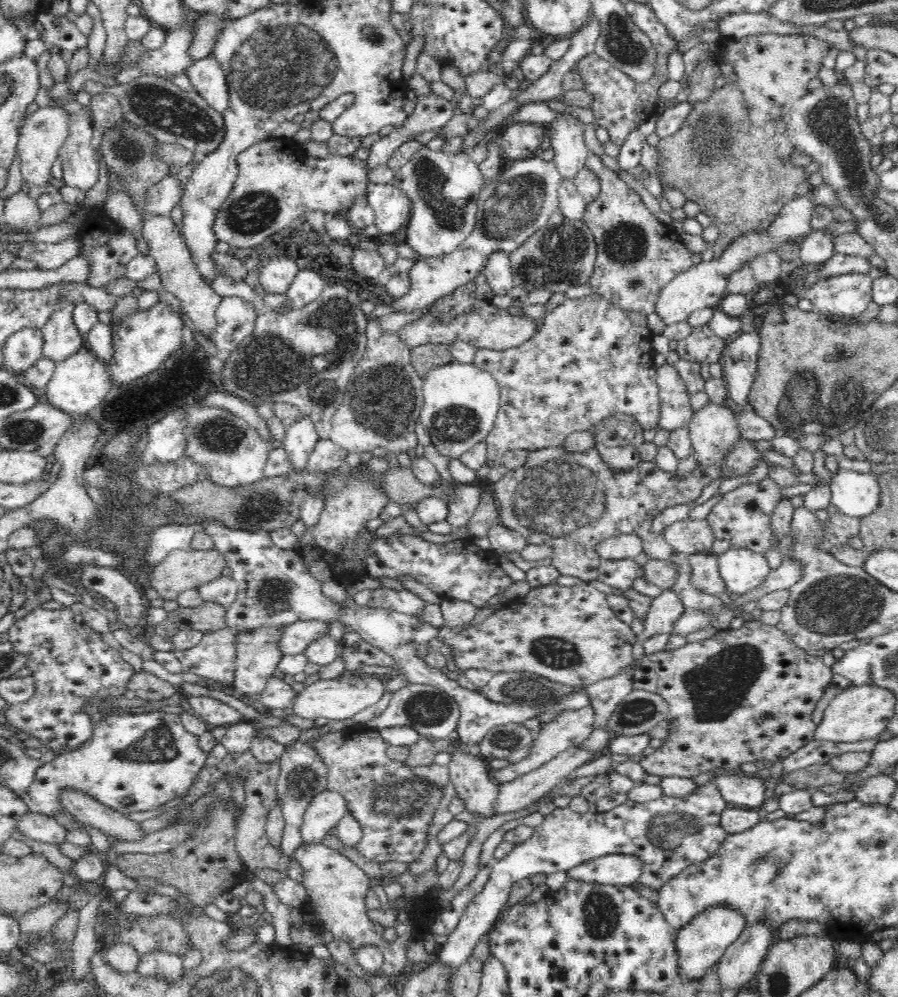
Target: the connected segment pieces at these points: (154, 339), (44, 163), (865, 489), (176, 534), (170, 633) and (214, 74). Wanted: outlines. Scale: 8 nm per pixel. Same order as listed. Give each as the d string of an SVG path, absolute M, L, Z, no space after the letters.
M158 301L148 312L138 312L126 318L120 326L113 328L114 356L109 366L111 378L119 384L130 384L158 370L172 352L180 350L184 337L184 320L174 312L166 301Z
M49 105L37 109L28 119L23 120L19 130L17 151L20 154L21 174L24 183L30 187L51 186L52 166L59 160L60 149L64 141L69 137L70 115L60 105Z
M840 468L830 478L831 503L839 512L864 518L880 504L881 488L874 475Z
M177 521L156 527L151 534L146 555L143 556L145 564L153 568L160 564L170 552L190 549L197 530L195 525L182 524Z
M204 601L194 608L182 608L172 611L167 619L155 626L152 633L162 637L173 637L180 630L198 630L203 633L216 632L226 628L227 607L210 601Z
M212 54L206 58L195 60L184 70L188 76L192 88L205 101L219 113L223 113L229 105L229 86L225 72L220 63L212 57Z

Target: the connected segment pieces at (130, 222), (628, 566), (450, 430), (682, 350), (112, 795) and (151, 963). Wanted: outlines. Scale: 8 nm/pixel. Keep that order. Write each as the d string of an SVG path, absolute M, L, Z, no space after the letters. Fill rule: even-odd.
M114 192L107 197L105 203L106 214L115 222L118 222L129 234L136 240L136 246L139 254L143 256L150 255L150 245L142 237L142 228L144 228L143 217L136 211L134 203L129 194Z
M634 558L610 559L601 561L598 572L597 580L625 592L633 589L634 581L642 575L642 568Z
M452 361L433 368L423 379L420 422L428 428L431 442L444 456L459 459L490 434L501 403L497 380L475 364Z
M698 326L684 340L679 340L675 350L683 362L720 361L725 349L725 339L716 336L710 326Z
M159 708L156 712L128 715L115 715L112 709L101 711L107 718L102 719L97 725L95 737L77 750L60 754L55 760L42 765L35 772L28 793L22 797L29 811L52 817L58 810L63 810L60 794L64 786L73 786L80 792L88 793L98 800L98 803L123 814L154 810L174 798L183 796L189 790L208 758L208 754L200 747L200 734L190 733L181 722L180 716ZM125 799L131 799L131 804L123 804Z
M151 951L146 955L139 956L137 971L142 976L161 974L168 980L178 980L185 970L183 957L179 954L170 954L164 951Z

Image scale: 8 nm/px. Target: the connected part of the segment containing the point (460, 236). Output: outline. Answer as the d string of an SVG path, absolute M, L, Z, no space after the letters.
M423 146L410 162L395 172L394 185L412 201L412 216L408 225L407 241L419 258L442 257L462 246L476 228L478 199L485 180L478 165L466 153L444 153Z

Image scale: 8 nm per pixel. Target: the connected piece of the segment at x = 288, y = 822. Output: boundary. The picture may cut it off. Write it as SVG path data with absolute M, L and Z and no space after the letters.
M300 742L294 744L294 746L286 746L280 757L279 765L281 771L277 780L277 799L280 799L280 803L282 803L282 813L284 813L285 818L281 849L284 854L292 858L289 864L291 867L288 867L286 872L287 876L295 880L296 883L303 885L305 872L300 863L294 860L294 851L300 848L300 844L303 842L301 826L310 802L320 792L326 790L326 772L328 772L328 769L324 766L322 757L318 757L318 754L309 748L306 743L300 744Z

